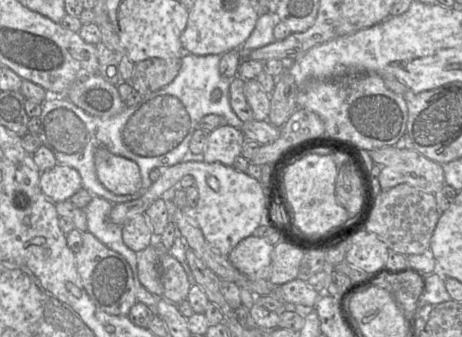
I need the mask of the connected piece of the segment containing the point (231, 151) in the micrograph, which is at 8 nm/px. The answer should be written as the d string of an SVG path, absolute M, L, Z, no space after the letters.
M223 125L209 133L204 148L204 162L219 162L232 166L234 160L241 155L245 137L241 130L230 125Z

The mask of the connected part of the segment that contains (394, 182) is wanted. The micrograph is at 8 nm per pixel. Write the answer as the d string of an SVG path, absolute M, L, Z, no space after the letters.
M397 149L390 164L381 167L379 181L381 191L408 184L429 194L435 194L446 184L442 165L414 149Z

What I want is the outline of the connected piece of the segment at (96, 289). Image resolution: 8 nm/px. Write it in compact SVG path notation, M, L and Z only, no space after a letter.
M89 231L83 233L82 239L81 249L75 253L75 264L86 292L104 312L127 316L131 307L137 302L129 263L121 254L108 248Z

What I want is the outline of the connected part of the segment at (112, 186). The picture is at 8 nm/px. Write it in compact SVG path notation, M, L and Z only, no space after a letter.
M99 146L94 153L94 164L100 183L115 195L131 195L142 188L140 169L134 161Z

